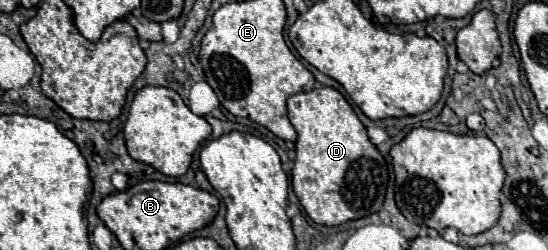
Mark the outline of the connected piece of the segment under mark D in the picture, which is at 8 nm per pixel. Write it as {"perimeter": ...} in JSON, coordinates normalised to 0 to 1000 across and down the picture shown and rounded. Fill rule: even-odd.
{"perimeter":[[[582,344],[568,368],[531,384],[524,400],[524,440],[527,480],[542,520],[542,632],[531,680],[531,744],[564,872],[589,904],[619,904],[626,888],[688,848],[703,800],[710,672],[688,584],[677,576],[666,504],[651,472],[641,416],[630,400],[630,384],[611,352]]]}

